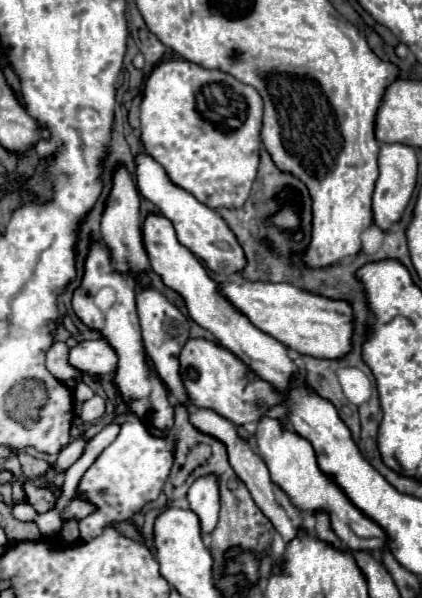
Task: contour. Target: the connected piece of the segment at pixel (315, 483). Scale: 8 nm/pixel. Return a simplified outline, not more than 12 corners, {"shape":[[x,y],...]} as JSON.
{"shape":[[260,419],[258,455],[298,509],[328,511],[350,549],[384,531],[320,471],[306,439]]}

